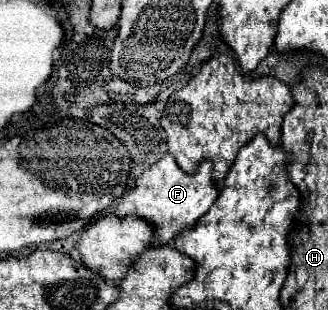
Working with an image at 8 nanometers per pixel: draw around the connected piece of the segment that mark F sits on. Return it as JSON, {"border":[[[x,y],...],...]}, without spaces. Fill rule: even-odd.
{"border":[[[173,155],[161,157],[155,165],[143,171],[143,175],[135,181],[135,185],[117,201],[117,215],[137,215],[141,219],[149,219],[155,225],[155,243],[165,245],[175,239],[181,231],[189,229],[209,207],[217,201],[219,189],[213,181],[213,163],[211,159],[203,159],[195,173],[185,173],[173,159]]]}

